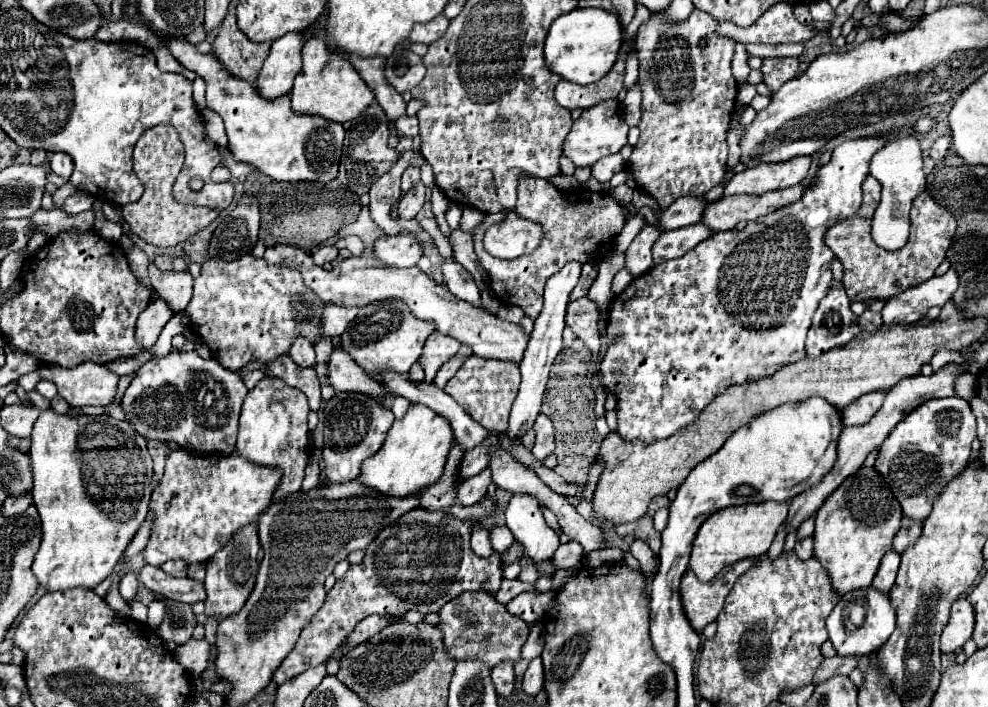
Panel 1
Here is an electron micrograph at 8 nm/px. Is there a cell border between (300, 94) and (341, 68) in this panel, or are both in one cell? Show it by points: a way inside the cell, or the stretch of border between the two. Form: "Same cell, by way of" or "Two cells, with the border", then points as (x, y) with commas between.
Same cell, by way of (324, 85)

